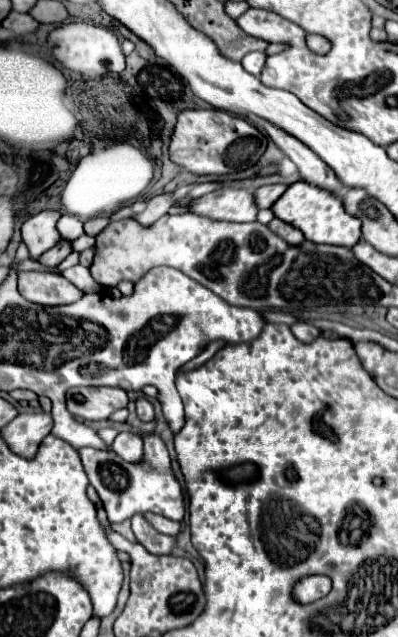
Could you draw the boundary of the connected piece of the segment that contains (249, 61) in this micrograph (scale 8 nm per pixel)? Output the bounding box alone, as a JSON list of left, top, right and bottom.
[242,52,266,76]

